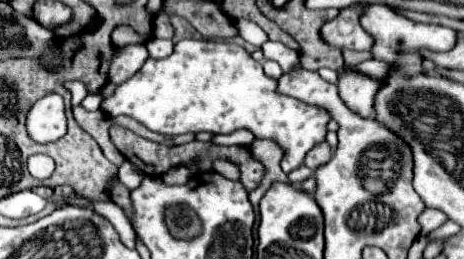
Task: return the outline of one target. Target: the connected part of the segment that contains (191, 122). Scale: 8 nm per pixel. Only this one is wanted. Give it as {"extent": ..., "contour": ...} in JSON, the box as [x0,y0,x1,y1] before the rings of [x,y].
{"extent":[104,39,332,173],"contour":[[[184,39],[174,45],[174,53],[166,59],[148,59],[142,69],[116,87],[114,95],[104,101],[104,111],[108,115],[128,115],[140,121],[144,127],[154,129],[162,135],[182,135],[182,133],[200,133],[208,131],[212,135],[218,133],[234,133],[238,129],[248,129],[256,139],[272,139],[284,151],[282,171],[290,173],[292,169],[304,163],[306,153],[326,139],[326,125],[332,119],[330,113],[322,107],[308,105],[300,99],[282,95],[276,91],[278,81],[268,77],[262,69],[262,63],[254,61],[250,53],[232,43],[232,41],[212,41],[212,39]]]}

